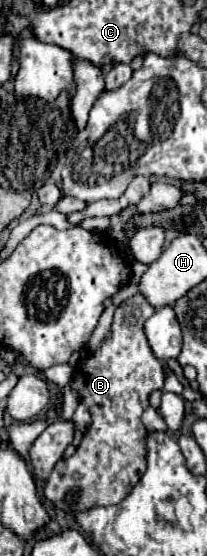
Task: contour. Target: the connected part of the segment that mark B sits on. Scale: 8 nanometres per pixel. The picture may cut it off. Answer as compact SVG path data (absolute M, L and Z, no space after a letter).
M142 294L124 300L114 312L110 336L102 340L96 352L82 358L72 374L72 388L88 408L92 424L76 452L70 458L58 460L46 480L44 498L62 512L78 514L94 506L118 504L146 472L148 430L140 416L148 408L148 396L164 388L162 364L152 354L144 334L144 322L152 314L154 308Z

